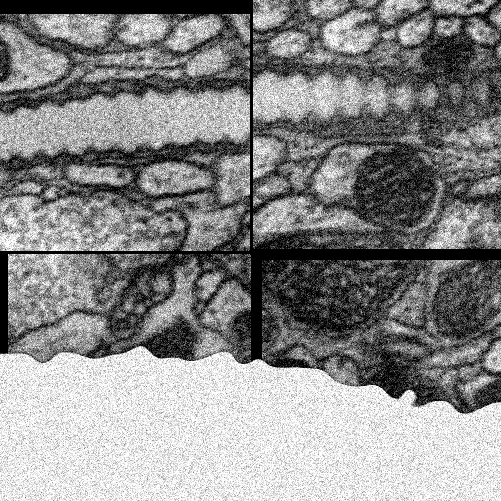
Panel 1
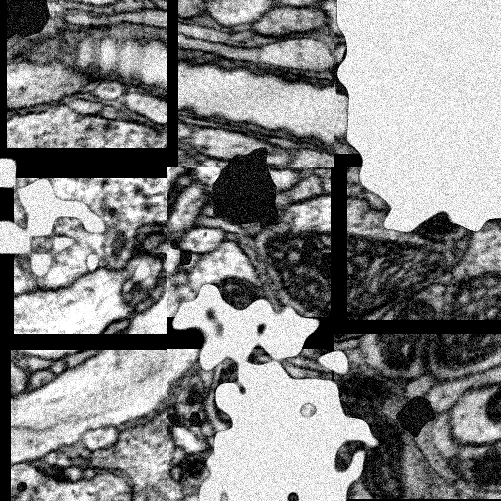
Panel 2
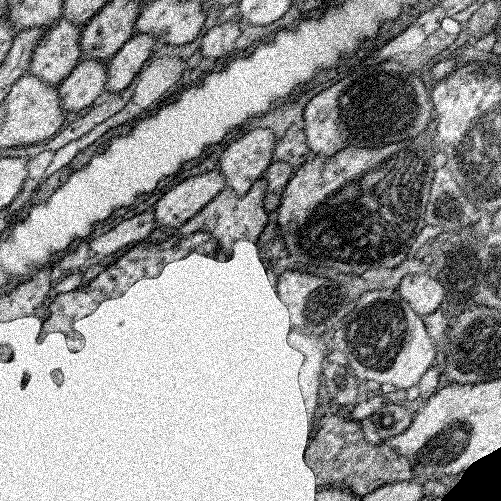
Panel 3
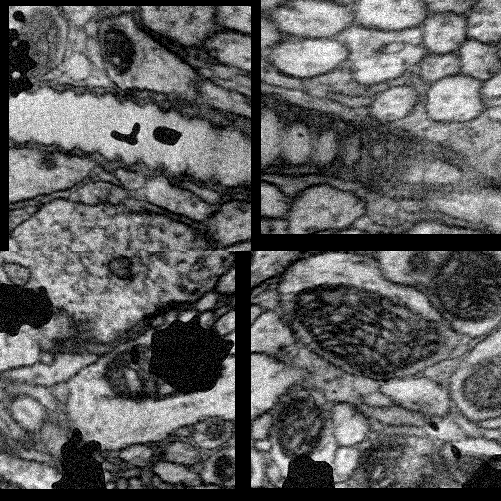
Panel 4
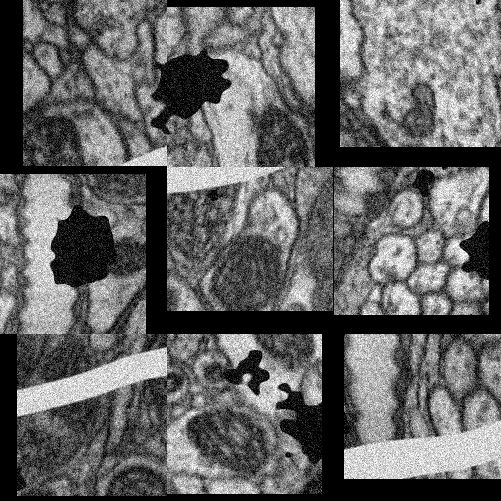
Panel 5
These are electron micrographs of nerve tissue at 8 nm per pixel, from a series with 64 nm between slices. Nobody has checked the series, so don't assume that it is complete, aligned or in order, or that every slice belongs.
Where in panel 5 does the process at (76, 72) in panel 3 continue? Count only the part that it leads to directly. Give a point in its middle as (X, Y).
(459, 366)

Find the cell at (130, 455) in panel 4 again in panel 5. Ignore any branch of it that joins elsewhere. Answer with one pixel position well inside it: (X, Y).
(199, 130)

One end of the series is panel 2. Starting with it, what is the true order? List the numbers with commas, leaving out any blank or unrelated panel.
2, 3, 1, 5, 4

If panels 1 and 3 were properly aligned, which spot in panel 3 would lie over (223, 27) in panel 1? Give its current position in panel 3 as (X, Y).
(144, 49)

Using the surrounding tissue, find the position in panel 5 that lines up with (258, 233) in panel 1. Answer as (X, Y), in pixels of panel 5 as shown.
(87, 133)

